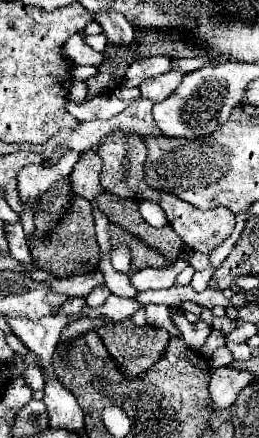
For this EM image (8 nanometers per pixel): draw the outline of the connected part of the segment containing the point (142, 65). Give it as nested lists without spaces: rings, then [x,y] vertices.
[[[146,57],[140,61],[134,61],[132,67],[126,71],[124,87],[140,87],[144,79],[156,77],[160,73],[166,73],[172,69],[172,59],[170,57]]]

